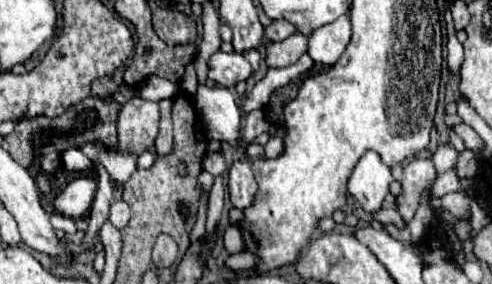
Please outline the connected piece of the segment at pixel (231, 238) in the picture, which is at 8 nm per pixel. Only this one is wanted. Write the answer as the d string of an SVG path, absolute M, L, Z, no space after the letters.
M230 226L230 228L224 230L224 246L226 246L226 250L228 250L230 254L238 254L238 252L246 250L238 226Z

